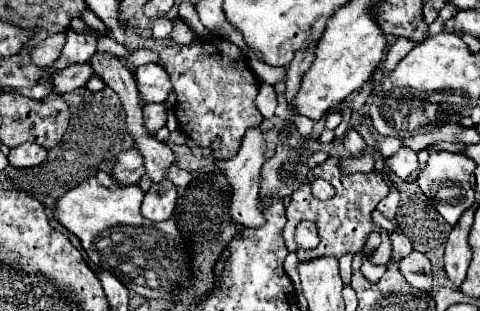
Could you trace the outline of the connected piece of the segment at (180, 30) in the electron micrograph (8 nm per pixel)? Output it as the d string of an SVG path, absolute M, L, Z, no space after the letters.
M173 17L171 21L173 21L173 29L171 29L171 33L169 33L169 41L171 41L171 43L188 45L191 41L196 41L195 37L197 37L197 35L195 35L181 19Z

